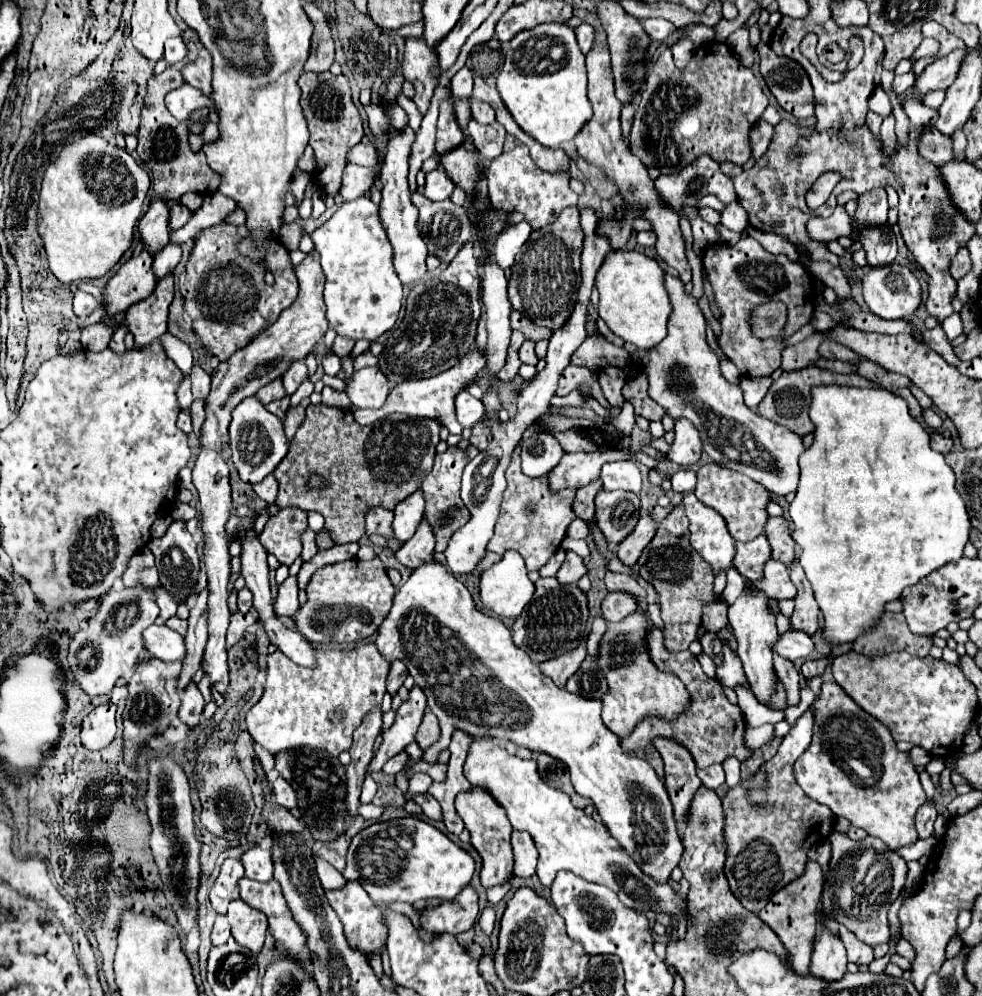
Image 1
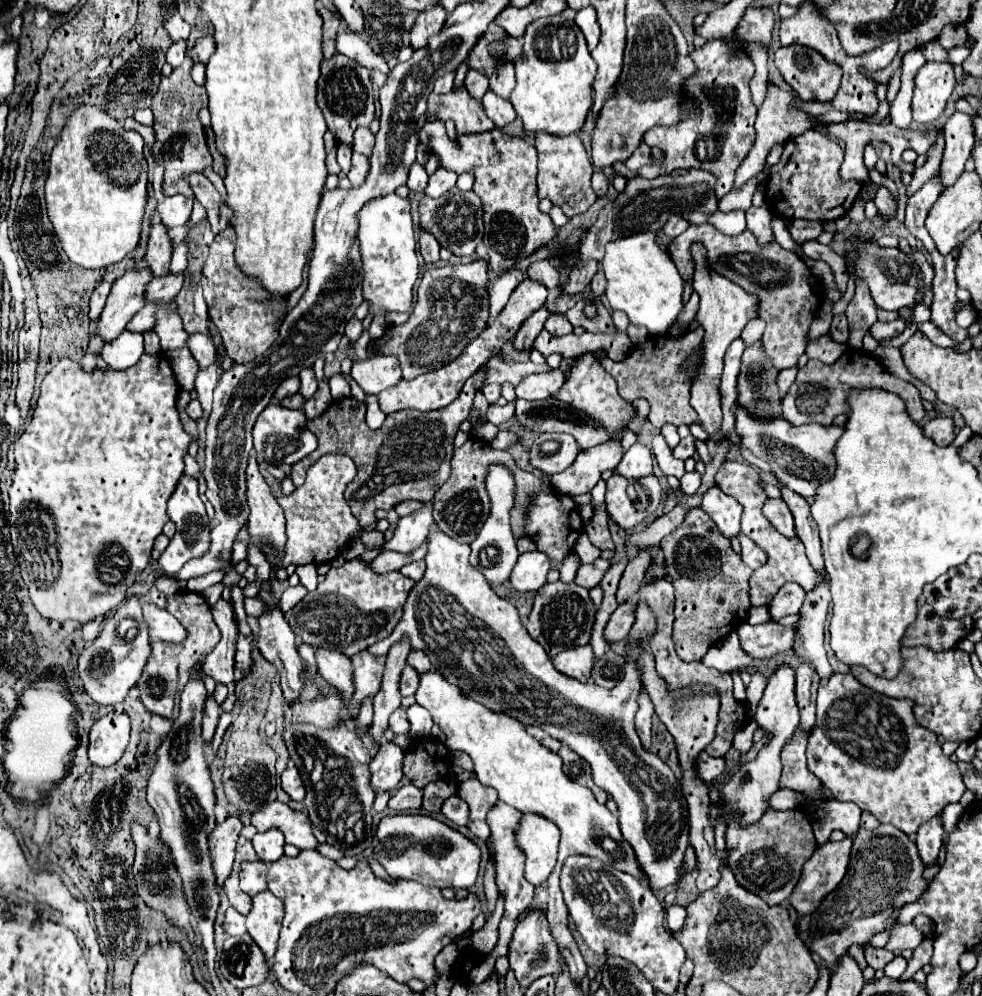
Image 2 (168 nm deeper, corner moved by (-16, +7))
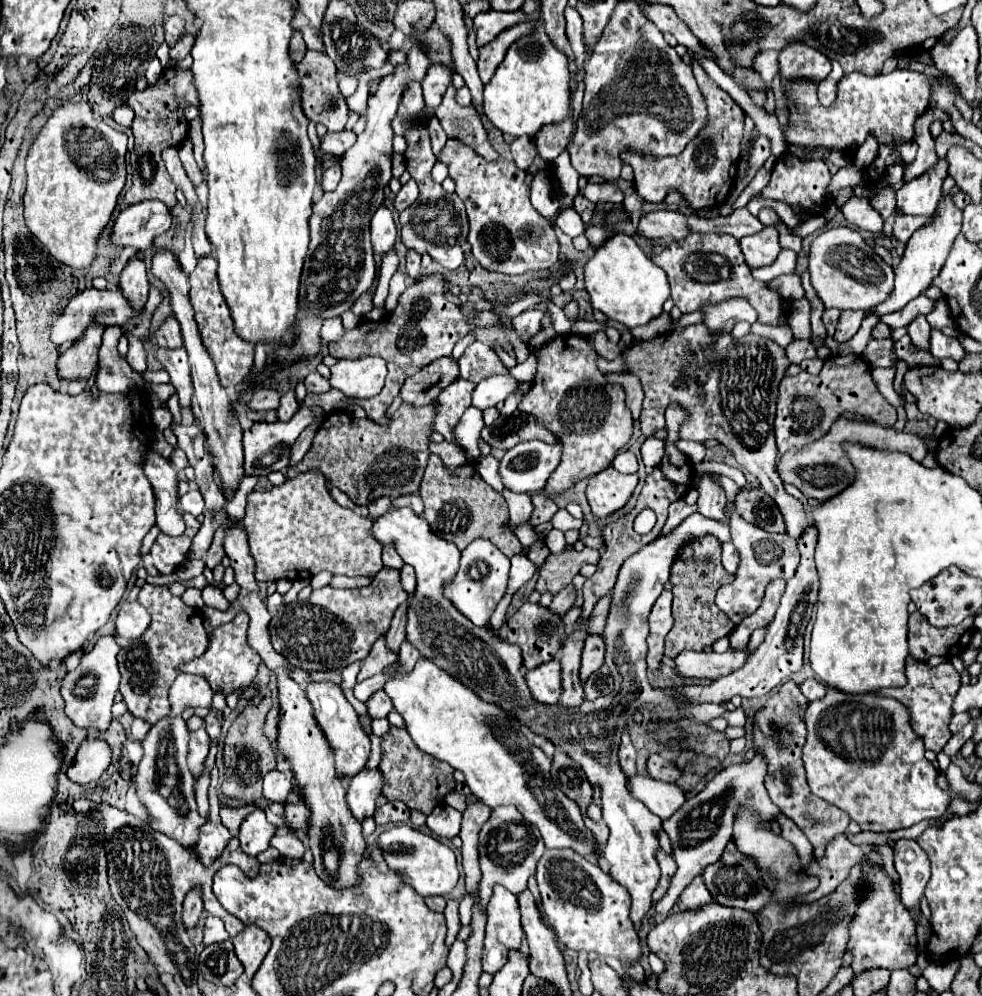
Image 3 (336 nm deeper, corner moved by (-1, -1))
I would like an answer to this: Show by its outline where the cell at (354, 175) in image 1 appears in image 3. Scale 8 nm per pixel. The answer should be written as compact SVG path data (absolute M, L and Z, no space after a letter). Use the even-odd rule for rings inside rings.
M333 166L333 168L327 168L323 170L323 178L321 178L321 188L323 192L329 192L329 190L335 190L337 184L341 180L341 166Z

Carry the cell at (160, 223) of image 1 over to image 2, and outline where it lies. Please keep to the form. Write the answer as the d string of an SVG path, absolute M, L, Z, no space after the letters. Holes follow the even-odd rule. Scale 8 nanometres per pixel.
M162 224L152 226L146 260L148 260L148 268L152 270L154 276L164 276L168 272L172 250L174 248L172 248L172 240L168 238L168 228L164 228Z

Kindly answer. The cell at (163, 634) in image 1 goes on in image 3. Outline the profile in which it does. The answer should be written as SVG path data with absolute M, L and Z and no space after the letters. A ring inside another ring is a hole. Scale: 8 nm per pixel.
M123 602L119 608L119 614L117 614L115 632L117 632L117 636L135 640L147 630L149 622L151 622L151 616L139 602Z

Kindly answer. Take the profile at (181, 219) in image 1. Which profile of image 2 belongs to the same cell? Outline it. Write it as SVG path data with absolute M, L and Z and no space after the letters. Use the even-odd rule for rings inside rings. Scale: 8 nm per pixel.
M168 196L162 204L158 204L158 214L160 220L166 228L174 228L174 226L184 226L192 214L192 198L184 198L184 196Z

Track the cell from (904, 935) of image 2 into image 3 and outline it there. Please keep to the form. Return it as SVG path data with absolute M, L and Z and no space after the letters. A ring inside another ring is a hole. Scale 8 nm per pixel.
M871 860L861 862L861 872L863 872L863 878L859 880L861 900L849 922L849 942L847 942L847 950L853 956L851 962L853 974L857 976L859 972L867 972L873 968L905 970L917 962L917 934L913 918L897 898L895 882L889 878L881 862Z

